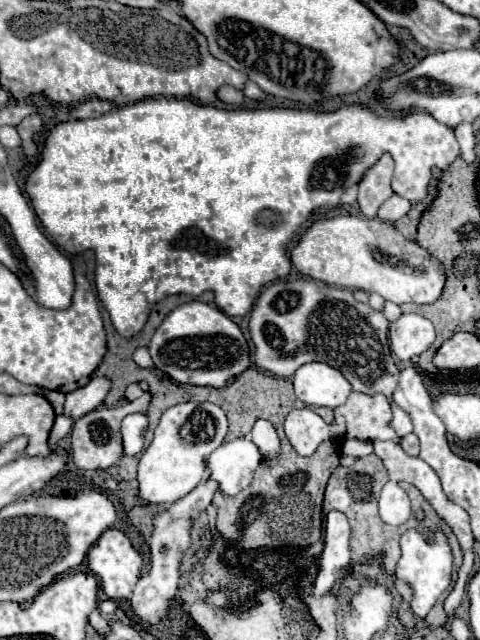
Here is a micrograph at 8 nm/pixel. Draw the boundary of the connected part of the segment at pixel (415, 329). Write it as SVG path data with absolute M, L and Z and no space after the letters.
M402 314L396 322L390 324L388 332L390 352L402 362L408 362L414 356L426 352L434 338L436 334L432 322L420 314Z

